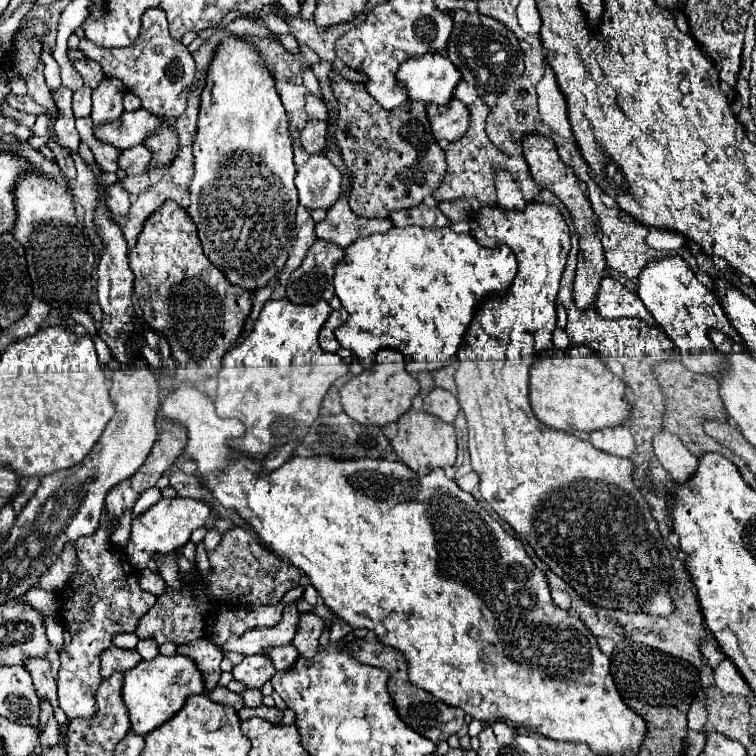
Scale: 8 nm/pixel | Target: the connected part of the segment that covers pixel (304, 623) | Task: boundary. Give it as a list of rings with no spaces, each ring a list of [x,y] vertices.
[[[301,613],[299,615],[299,623],[297,623],[297,631],[293,637],[293,645],[297,647],[297,651],[309,659],[315,655],[317,645],[319,645],[319,635],[325,629],[325,621],[315,615],[315,613]]]

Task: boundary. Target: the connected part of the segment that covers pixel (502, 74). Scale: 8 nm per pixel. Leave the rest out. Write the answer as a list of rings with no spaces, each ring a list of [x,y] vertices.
[[[455,9],[453,13],[453,33],[447,43],[449,61],[461,71],[461,77],[473,85],[479,97],[493,93],[501,95],[523,71],[523,49],[517,37],[505,29],[503,23],[481,13],[467,13],[465,9]]]

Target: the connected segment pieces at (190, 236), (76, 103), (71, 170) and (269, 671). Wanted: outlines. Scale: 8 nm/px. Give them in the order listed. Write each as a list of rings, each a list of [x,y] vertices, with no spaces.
[[[167,201],[155,215],[145,221],[145,227],[137,239],[137,245],[129,251],[129,267],[135,273],[135,293],[139,307],[143,311],[145,323],[161,337],[165,337],[171,345],[171,355],[177,367],[203,367],[217,371],[221,367],[223,355],[237,343],[243,333],[245,321],[251,313],[253,301],[251,291],[241,287],[233,287],[209,259],[201,251],[201,243],[197,237],[197,227],[189,221],[185,209],[177,203]]]
[[[83,85],[79,91],[73,93],[73,115],[89,117],[89,113],[91,113],[91,87]]]
[[[50,140],[47,145],[55,153],[56,162],[61,168],[61,170],[66,174],[67,177],[69,177],[69,179],[75,179],[76,170],[69,151],[65,148],[62,149],[58,144],[53,142],[52,140]]]
[[[249,655],[239,665],[233,667],[233,679],[245,683],[247,689],[259,689],[265,681],[269,681],[277,671],[273,669],[273,663],[269,663],[267,655]]]

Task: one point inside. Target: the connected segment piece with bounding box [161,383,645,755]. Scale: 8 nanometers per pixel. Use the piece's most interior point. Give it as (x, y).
(412, 557)

